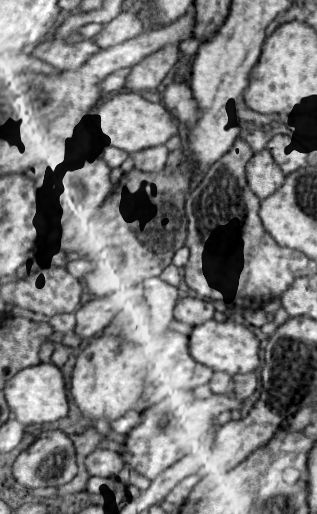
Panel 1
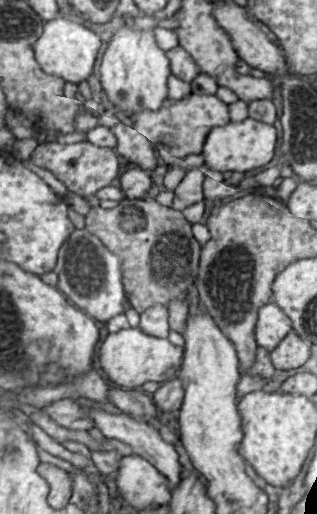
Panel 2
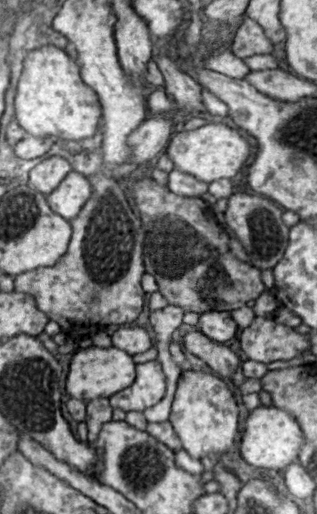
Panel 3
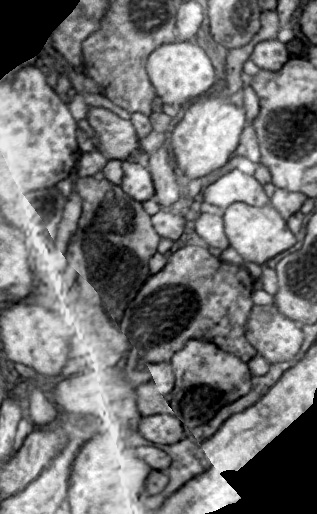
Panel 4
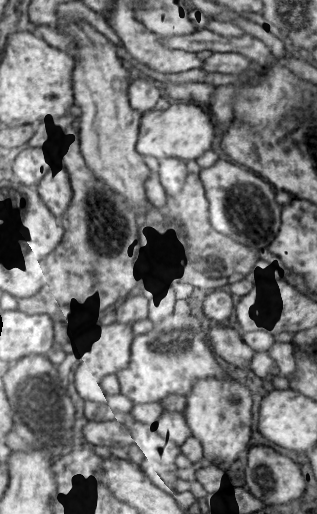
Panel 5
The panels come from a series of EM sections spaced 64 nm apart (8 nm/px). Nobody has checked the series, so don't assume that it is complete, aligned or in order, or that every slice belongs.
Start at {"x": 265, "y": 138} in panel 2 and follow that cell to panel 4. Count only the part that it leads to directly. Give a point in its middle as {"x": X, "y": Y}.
{"x": 258, "y": 234}

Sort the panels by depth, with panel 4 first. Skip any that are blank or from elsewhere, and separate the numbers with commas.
4, 3, 1, 2, 5

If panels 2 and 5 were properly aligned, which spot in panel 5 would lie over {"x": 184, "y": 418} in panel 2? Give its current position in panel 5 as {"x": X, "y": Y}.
{"x": 123, "y": 81}

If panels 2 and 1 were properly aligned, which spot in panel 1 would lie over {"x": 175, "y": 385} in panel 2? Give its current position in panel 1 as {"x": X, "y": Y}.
{"x": 179, "y": 103}

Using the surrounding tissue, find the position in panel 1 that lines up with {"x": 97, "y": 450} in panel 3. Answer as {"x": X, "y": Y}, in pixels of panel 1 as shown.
{"x": 221, "y": 427}

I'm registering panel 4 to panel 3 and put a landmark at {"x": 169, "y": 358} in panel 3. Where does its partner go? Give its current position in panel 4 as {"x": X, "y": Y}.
{"x": 195, "y": 194}

